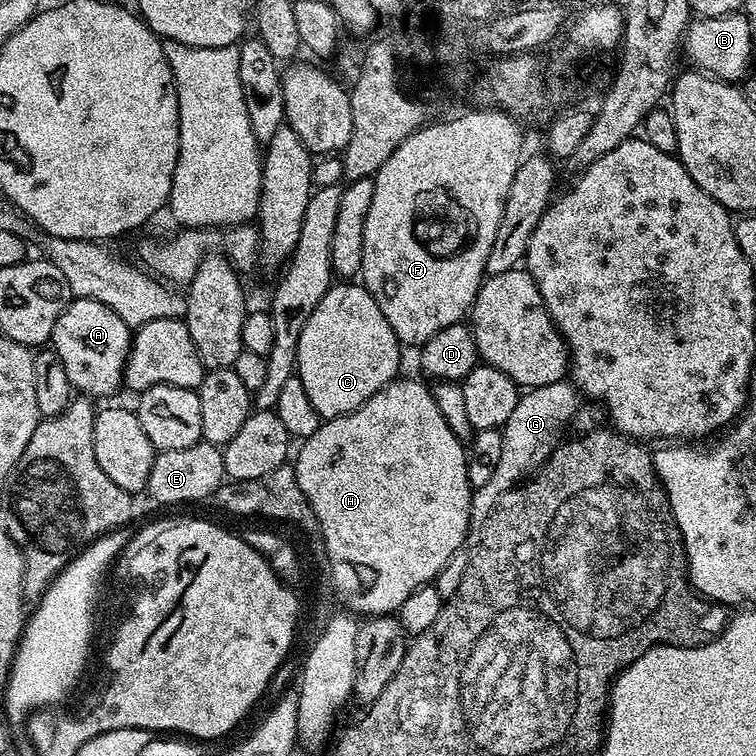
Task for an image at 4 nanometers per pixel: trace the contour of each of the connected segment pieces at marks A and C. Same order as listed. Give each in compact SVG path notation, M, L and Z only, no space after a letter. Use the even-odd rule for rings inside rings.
M76 298L54 322L50 347L62 358L73 389L85 397L97 398L121 391L133 335L133 329L102 302Z
M336 282L324 295L322 302L314 306L314 314L310 314L302 330L302 338L298 338L296 375L300 377L302 386L306 386L306 395L310 397L314 410L318 410L321 421L333 420L358 410L371 396L378 394L378 390L397 379L400 351L400 339L394 334L390 322L386 322L386 314L378 310L378 302L374 302L363 283Z

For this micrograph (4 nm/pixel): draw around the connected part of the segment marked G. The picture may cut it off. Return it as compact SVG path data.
M567 379L546 386L529 388L521 395L502 429L502 458L498 461L493 476L487 480L486 486L473 491L472 513L468 523L467 543L469 545L479 545L480 535L486 526L486 518L490 518L502 494L506 494L511 488L529 479L561 443L560 431L567 426L568 419L575 414L576 407L580 404L579 399L581 400L581 397L578 395L576 385Z

